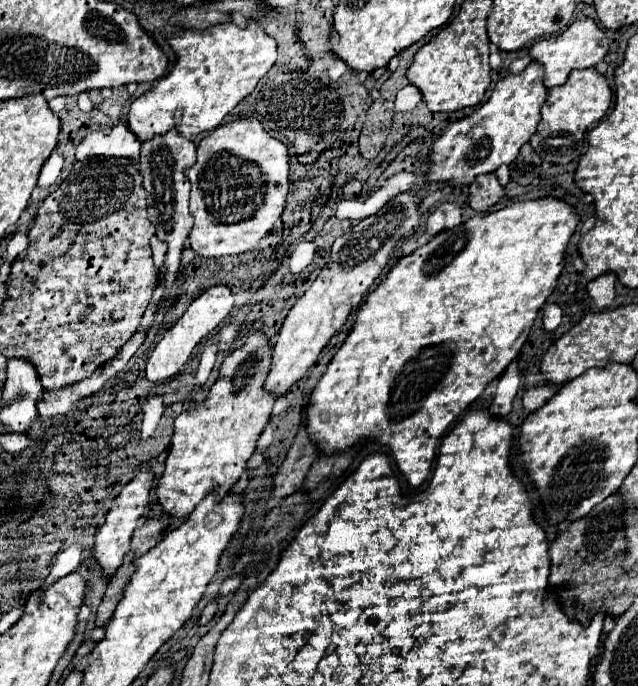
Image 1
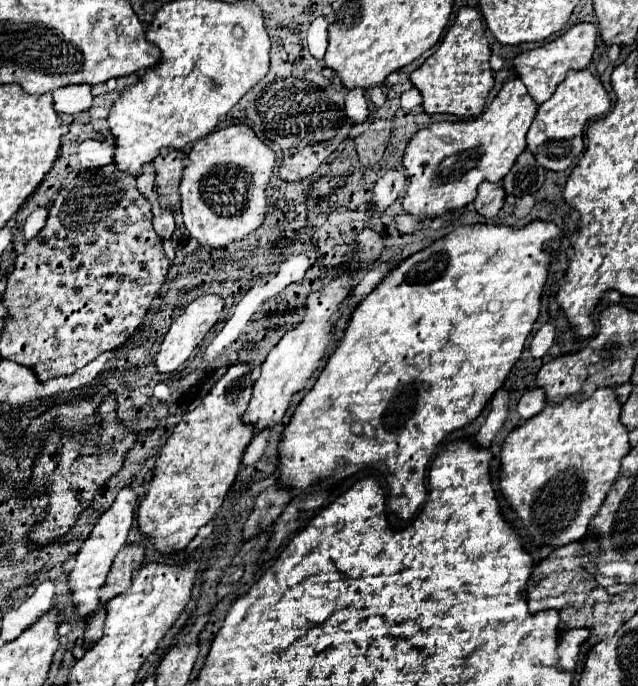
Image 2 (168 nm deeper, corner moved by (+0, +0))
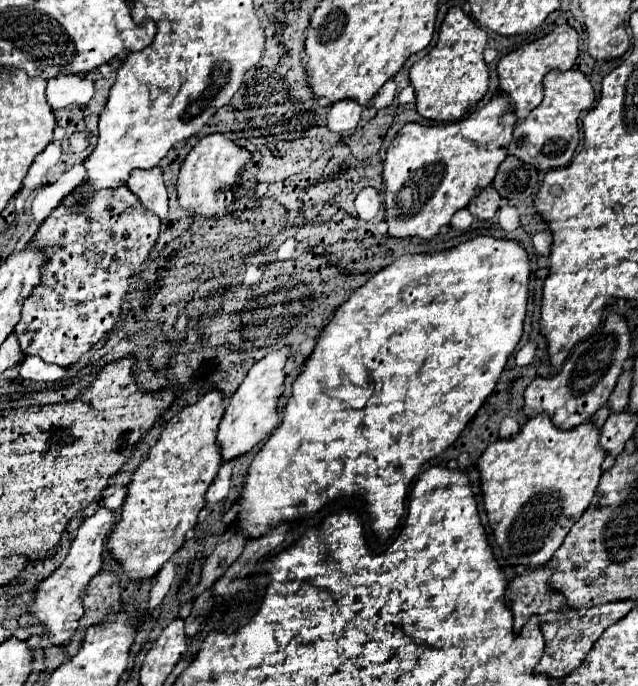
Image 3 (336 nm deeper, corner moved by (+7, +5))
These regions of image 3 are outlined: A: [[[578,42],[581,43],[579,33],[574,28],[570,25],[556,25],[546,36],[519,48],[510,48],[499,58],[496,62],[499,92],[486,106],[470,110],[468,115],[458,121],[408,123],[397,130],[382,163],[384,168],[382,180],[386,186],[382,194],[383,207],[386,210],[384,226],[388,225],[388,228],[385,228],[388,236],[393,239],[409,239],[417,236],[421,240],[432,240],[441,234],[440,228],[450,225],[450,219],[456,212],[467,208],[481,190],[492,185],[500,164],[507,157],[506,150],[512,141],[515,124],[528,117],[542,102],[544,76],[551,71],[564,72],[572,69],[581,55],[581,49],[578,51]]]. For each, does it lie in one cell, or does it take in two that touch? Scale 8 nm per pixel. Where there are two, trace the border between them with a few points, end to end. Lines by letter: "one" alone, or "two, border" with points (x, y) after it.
A: two, border (498, 92), (503, 92), (507, 96), (511, 103), (511, 110), (517, 120)

